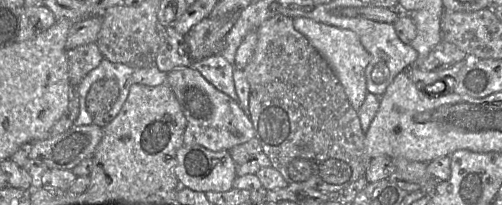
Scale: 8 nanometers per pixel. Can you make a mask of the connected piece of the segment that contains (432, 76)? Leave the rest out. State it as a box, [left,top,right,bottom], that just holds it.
[405,58,467,96]

